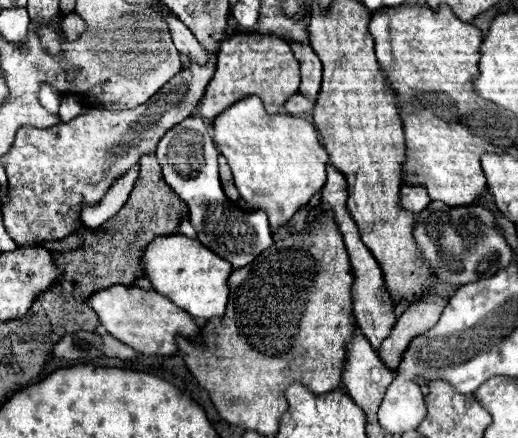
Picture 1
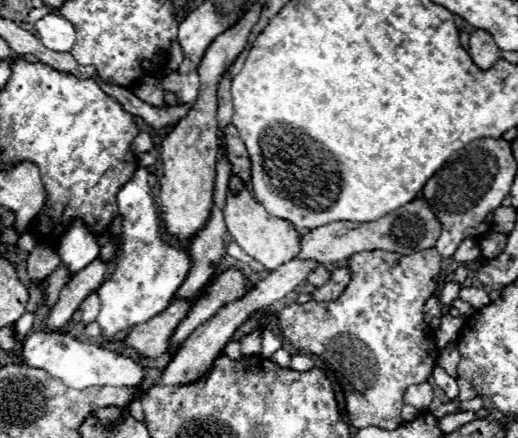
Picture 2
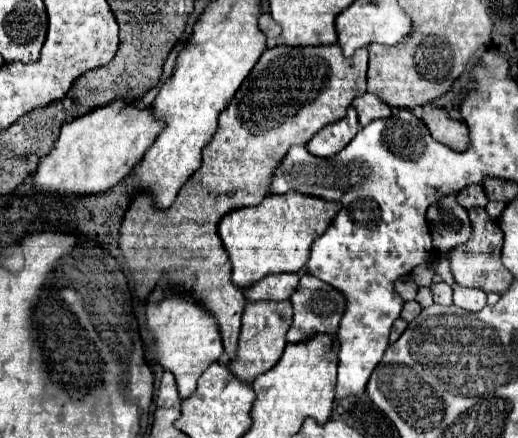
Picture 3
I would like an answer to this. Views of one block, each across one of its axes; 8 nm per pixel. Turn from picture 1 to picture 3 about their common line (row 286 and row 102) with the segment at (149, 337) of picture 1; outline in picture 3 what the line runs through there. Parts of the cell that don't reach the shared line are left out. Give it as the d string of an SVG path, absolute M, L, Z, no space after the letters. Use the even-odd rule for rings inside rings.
M116 98L106 106L100 106L68 124L62 126L60 130L60 138L52 150L52 154L48 154L44 158L44 162L40 162L40 166L36 168L34 174L34 184L38 190L44 192L74 192L74 194L100 194L106 192L108 188L116 186L124 176L130 174L130 170L144 158L146 150L154 144L156 136L164 130L164 122L160 122L152 110L148 108L138 108L136 102L126 102L124 98Z

